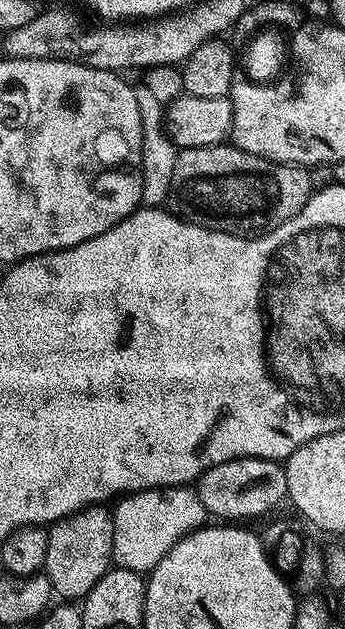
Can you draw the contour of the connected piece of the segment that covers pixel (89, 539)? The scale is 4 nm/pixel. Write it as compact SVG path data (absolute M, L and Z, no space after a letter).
M88 506L80 512L56 520L47 528L47 545L43 572L49 578L52 593L67 602L79 602L97 586L97 582L112 567L113 534L111 512L103 506Z

